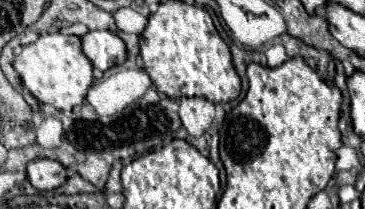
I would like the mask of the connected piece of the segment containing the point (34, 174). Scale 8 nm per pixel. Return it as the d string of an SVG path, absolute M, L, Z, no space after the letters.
M36 159L28 163L28 179L38 191L52 191L66 183L66 169L52 159Z

